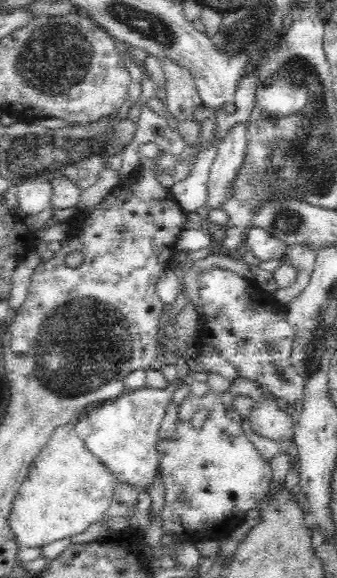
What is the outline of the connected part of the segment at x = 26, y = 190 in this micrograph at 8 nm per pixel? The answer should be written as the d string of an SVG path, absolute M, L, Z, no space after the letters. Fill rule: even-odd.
M43 176L25 179L18 184L18 206L29 215L37 215L51 206L52 183Z

